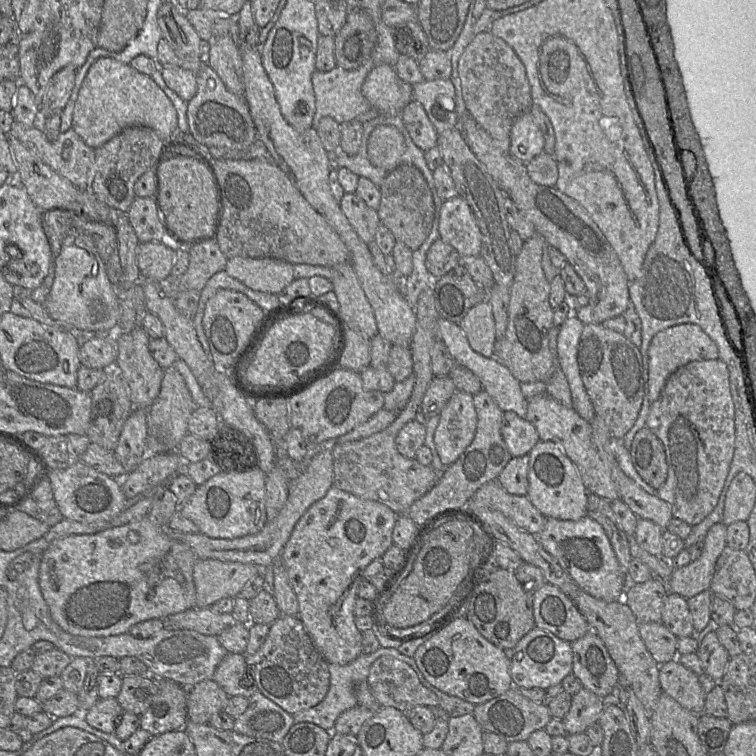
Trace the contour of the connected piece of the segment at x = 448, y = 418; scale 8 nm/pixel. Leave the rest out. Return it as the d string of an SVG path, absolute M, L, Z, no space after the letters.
M456 390L439 414L434 444L444 467L454 463L474 439L477 414L473 398Z

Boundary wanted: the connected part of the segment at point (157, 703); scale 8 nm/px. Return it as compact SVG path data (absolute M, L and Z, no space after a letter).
M160 679L158 693L149 708L139 718L140 727L148 731L152 737L166 732L184 730L187 722L187 689L173 680Z

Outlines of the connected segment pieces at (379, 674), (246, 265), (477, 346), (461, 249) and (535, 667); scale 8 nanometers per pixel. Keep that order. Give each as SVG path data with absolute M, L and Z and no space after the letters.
M381 656L372 663L367 683L380 707L390 706L405 712L416 705L439 705L437 696L421 684L410 665L392 656Z
M232 257L225 271L253 290L273 294L279 294L295 279L293 264L271 257Z
M487 299L467 313L461 321L460 327L473 351L487 358L494 356L495 323Z
M462 197L443 202L440 210L440 238L453 246L462 259L480 255L481 234L471 207Z
M534 627L509 651L509 673L516 688L548 688L561 684L573 672L572 643Z

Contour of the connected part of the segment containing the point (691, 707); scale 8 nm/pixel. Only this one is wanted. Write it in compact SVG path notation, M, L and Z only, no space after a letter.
M675 659L660 665L659 680L662 692L694 714L703 714L706 694L697 674Z

